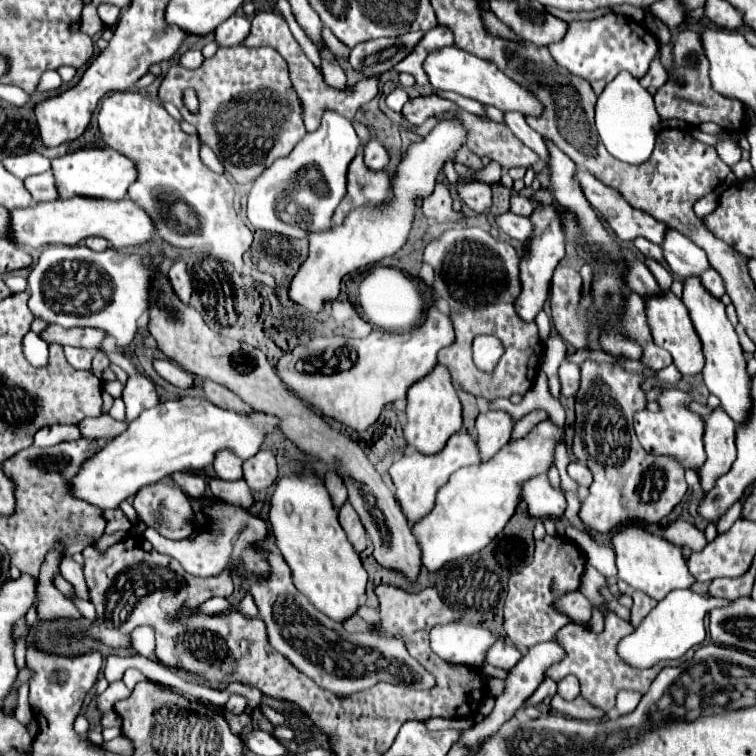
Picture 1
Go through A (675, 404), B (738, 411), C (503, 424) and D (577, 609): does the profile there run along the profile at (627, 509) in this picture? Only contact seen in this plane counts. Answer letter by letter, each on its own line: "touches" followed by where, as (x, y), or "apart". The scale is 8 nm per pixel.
A: touches (645, 448)
B: apart
C: apart
D: apart

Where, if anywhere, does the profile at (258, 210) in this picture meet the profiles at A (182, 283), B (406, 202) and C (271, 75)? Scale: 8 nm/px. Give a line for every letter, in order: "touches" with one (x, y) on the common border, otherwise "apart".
A: apart
B: touches (323, 231)
C: touches (278, 158)

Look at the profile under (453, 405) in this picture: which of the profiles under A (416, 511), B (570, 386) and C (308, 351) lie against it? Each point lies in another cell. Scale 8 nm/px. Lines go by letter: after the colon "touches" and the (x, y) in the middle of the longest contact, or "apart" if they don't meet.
A: touches (438, 451)
B: apart
C: touches (417, 381)

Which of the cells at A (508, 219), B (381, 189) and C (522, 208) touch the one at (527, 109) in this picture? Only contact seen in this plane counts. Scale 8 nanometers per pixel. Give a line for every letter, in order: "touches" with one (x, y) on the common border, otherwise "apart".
A: apart
B: apart
C: apart

